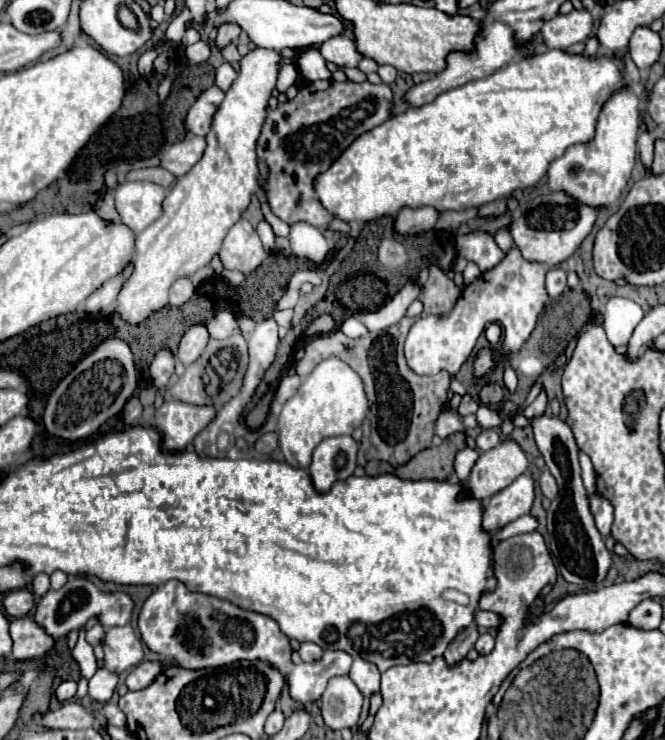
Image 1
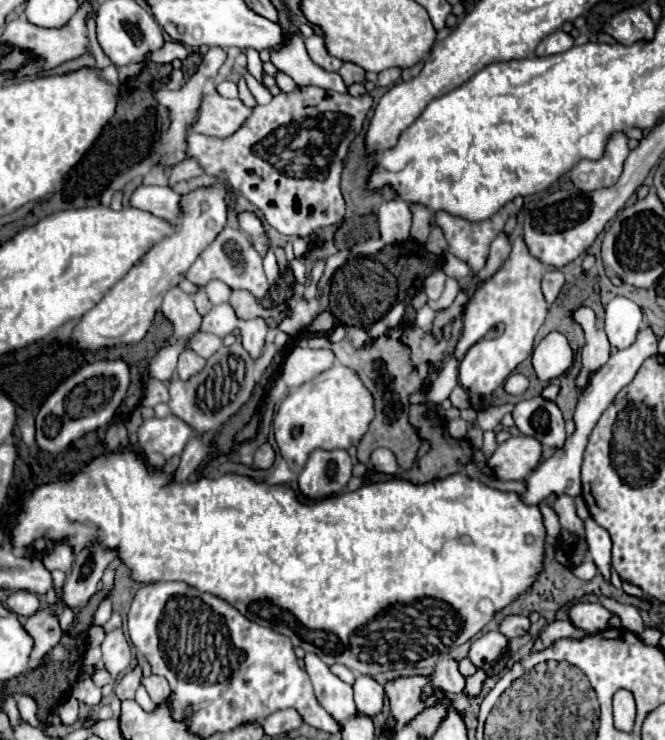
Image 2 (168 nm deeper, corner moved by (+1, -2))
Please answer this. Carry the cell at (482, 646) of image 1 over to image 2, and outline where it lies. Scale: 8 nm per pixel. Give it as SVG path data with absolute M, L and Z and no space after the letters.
M488 631L486 635L478 637L468 651L468 659L478 667L488 667L490 663L498 661L500 655L508 649L508 637L502 635L500 631Z

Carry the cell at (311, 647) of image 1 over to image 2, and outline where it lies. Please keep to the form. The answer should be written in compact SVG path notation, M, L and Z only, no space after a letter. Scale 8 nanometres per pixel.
M306 653L306 671L314 685L316 701L332 715L336 723L354 717L356 705L354 705L354 693L352 685L344 683L340 677L336 677L324 661L320 661L318 655Z

